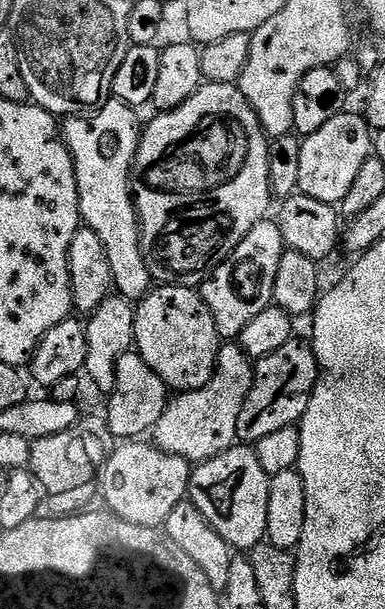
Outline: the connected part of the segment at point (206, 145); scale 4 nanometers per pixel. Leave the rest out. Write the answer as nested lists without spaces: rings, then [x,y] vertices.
[[[205,82],[195,92],[195,96],[191,96],[191,100],[179,104],[179,108],[174,110],[162,110],[153,117],[157,118],[147,122],[141,131],[141,143],[135,152],[131,179],[133,203],[137,206],[137,221],[141,223],[141,251],[154,283],[197,288],[209,279],[209,275],[220,262],[225,262],[231,256],[231,252],[235,252],[235,248],[239,248],[243,236],[247,236],[247,232],[251,232],[251,228],[255,228],[255,224],[266,221],[268,214],[265,213],[268,212],[269,205],[274,205],[275,199],[271,192],[271,172],[267,172],[267,152],[270,139],[259,124],[259,116],[251,108],[251,104],[247,104],[243,92],[236,85]]]

